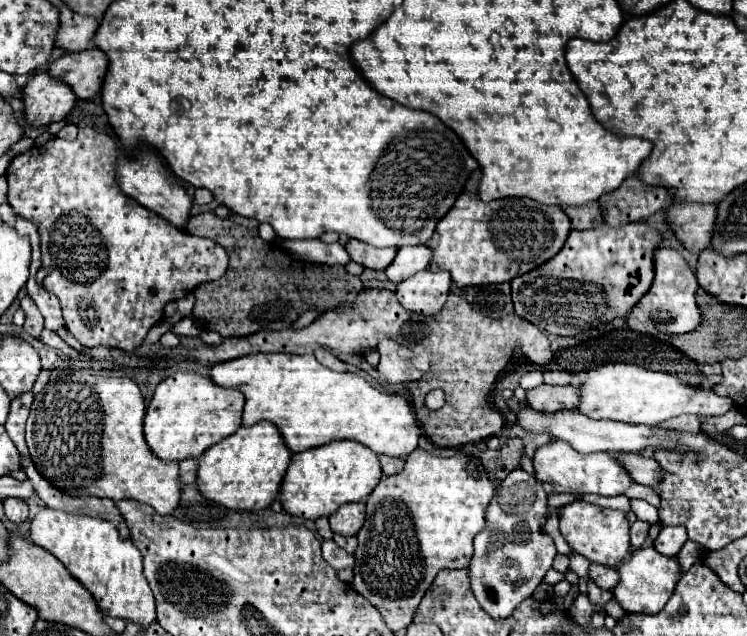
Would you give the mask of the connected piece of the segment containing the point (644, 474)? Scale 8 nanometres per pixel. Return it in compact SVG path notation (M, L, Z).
M616 455L628 469L630 477L640 483L640 485L648 485L648 487L658 487L664 479L664 469L660 467L660 463L654 457L642 457L642 455Z

